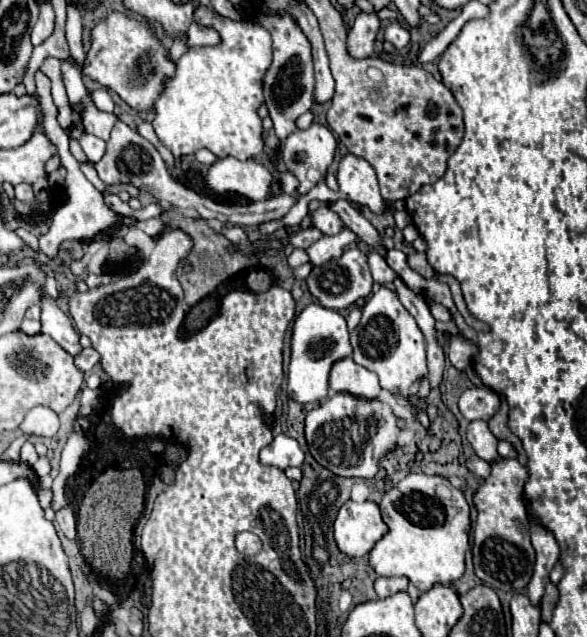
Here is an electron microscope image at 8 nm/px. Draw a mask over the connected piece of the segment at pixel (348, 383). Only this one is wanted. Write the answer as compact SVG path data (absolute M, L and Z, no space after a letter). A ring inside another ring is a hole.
M344 357L342 361L336 361L330 371L330 389L346 391L362 399L374 399L380 395L382 387L372 371L366 371L362 365L354 363L352 357Z

